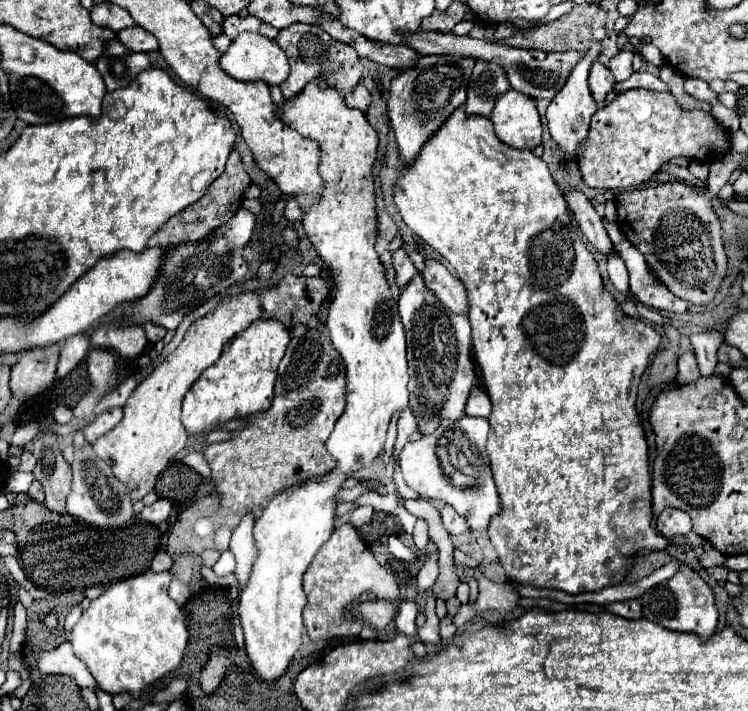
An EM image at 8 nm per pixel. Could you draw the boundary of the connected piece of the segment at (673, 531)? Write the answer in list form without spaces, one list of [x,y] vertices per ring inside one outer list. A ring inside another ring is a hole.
[[[665,509],[657,521],[657,531],[665,537],[673,537],[673,535],[687,535],[691,531],[691,517],[689,513],[681,511],[681,509]]]

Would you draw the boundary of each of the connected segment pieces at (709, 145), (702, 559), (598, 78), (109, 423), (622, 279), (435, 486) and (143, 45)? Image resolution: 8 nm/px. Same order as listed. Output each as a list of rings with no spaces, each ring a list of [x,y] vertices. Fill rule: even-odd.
[[[629,89],[619,93],[615,101],[611,101],[609,105],[597,109],[597,113],[593,115],[593,123],[589,127],[589,135],[581,143],[581,149],[577,149],[577,161],[583,179],[589,187],[623,191],[623,187],[633,187],[649,181],[651,175],[657,173],[659,167],[669,159],[687,157],[695,161],[715,161],[725,153],[729,153],[729,149],[731,149],[731,133],[723,129],[711,113],[703,109],[683,109],[677,103],[675,95],[671,95],[669,91]]]
[[[711,548],[709,551],[706,551],[698,557],[700,565],[705,569],[721,566],[725,563],[725,560],[726,556],[715,548]]]
[[[595,61],[589,71],[589,89],[591,89],[591,95],[597,101],[597,105],[603,103],[605,95],[613,89],[613,85],[615,85],[613,73],[609,73],[609,69],[601,61]]]
[[[113,407],[113,409],[103,411],[95,421],[91,421],[91,423],[83,429],[85,439],[87,439],[89,443],[95,443],[101,435],[105,435],[107,431],[111,431],[111,429],[121,421],[121,417],[123,417],[123,409],[121,409],[121,407]]]
[[[609,257],[609,279],[617,291],[629,291],[629,273],[621,257]]]
[[[463,415],[457,421],[441,423],[437,433],[423,435],[419,441],[407,443],[399,459],[405,483],[415,493],[419,493],[421,499],[437,499],[449,503],[459,515],[467,519],[471,529],[487,529],[489,519],[501,509],[485,451],[487,433],[487,419]]]
[[[137,25],[135,27],[129,27],[129,29],[123,29],[117,35],[117,39],[121,43],[125,43],[133,51],[153,51],[153,49],[159,47],[157,39],[153,35],[149,35],[143,27],[137,27]]]

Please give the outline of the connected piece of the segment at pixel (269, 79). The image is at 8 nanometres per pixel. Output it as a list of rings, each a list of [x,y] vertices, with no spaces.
[[[245,31],[237,39],[231,41],[229,49],[221,55],[219,65],[221,65],[221,69],[225,69],[227,75],[231,75],[235,79],[241,79],[241,81],[261,79],[267,85],[281,85],[289,75],[289,61],[285,57],[285,53],[281,51],[281,47],[275,41],[261,37],[259,33],[251,33],[251,31]]]

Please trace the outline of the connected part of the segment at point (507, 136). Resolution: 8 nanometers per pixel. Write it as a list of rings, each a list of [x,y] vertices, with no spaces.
[[[509,89],[495,101],[491,121],[497,137],[509,147],[533,151],[541,143],[543,127],[535,101],[515,89]]]

